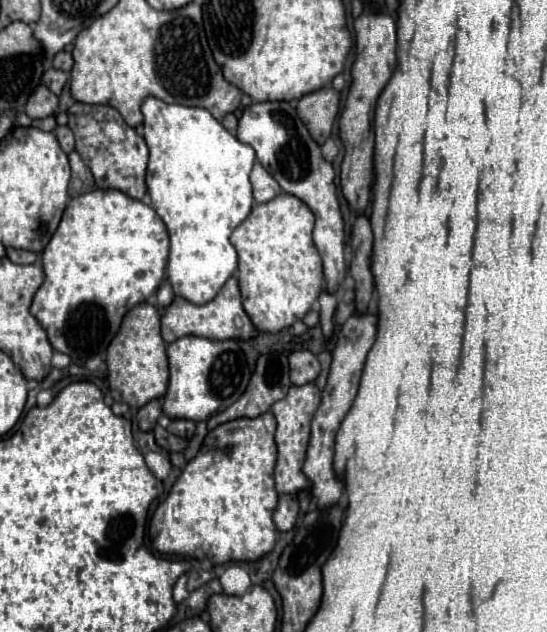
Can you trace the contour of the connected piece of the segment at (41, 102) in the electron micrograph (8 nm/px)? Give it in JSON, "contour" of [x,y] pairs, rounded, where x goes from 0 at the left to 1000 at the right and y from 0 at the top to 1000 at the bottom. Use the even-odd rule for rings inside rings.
{"contour":[[[69,136],[69,142],[62,142],[62,149],[51,155],[48,180],[55,187],[84,187],[102,180],[102,171],[106,171],[106,152],[91,146],[84,136]]]}

